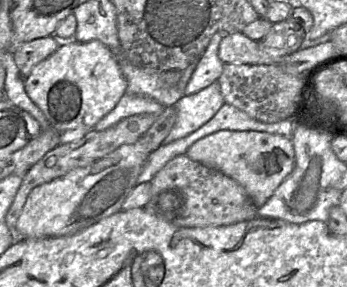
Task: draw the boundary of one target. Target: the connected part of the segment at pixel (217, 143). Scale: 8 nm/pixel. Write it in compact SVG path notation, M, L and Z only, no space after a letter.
M220 130L192 144L186 155L193 161L220 171L240 184L256 208L262 207L295 167L291 139L258 131Z

